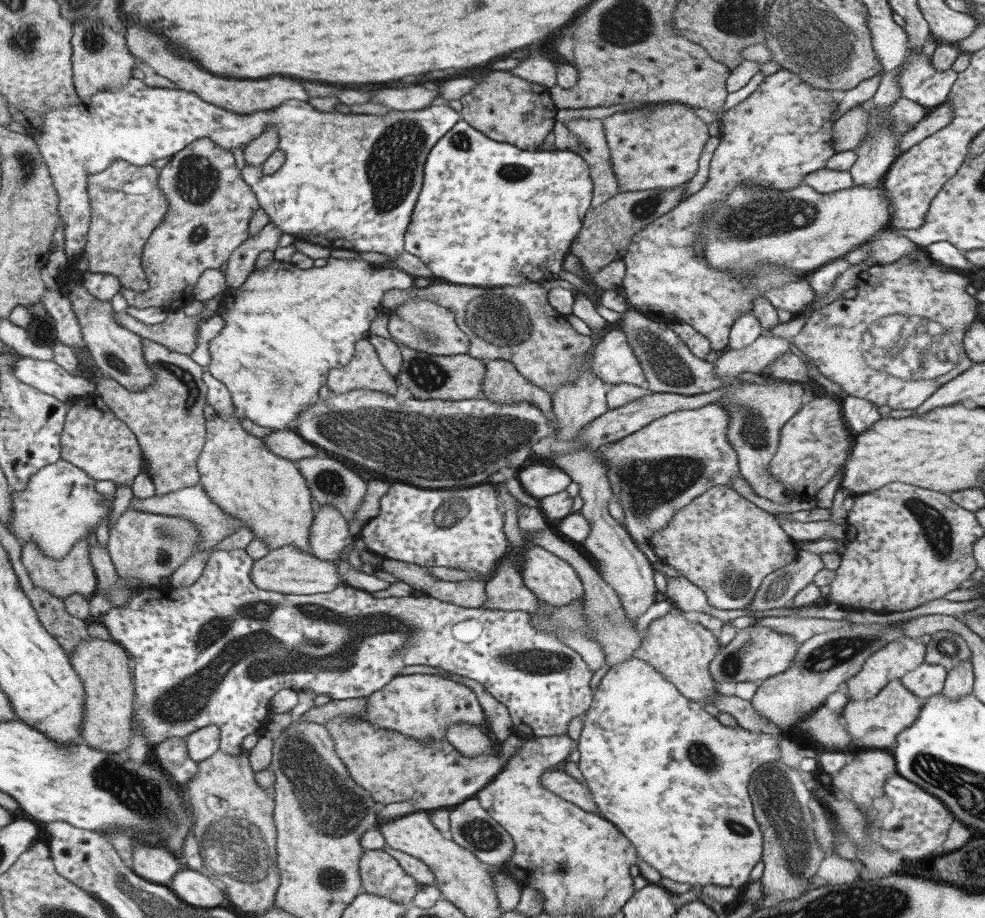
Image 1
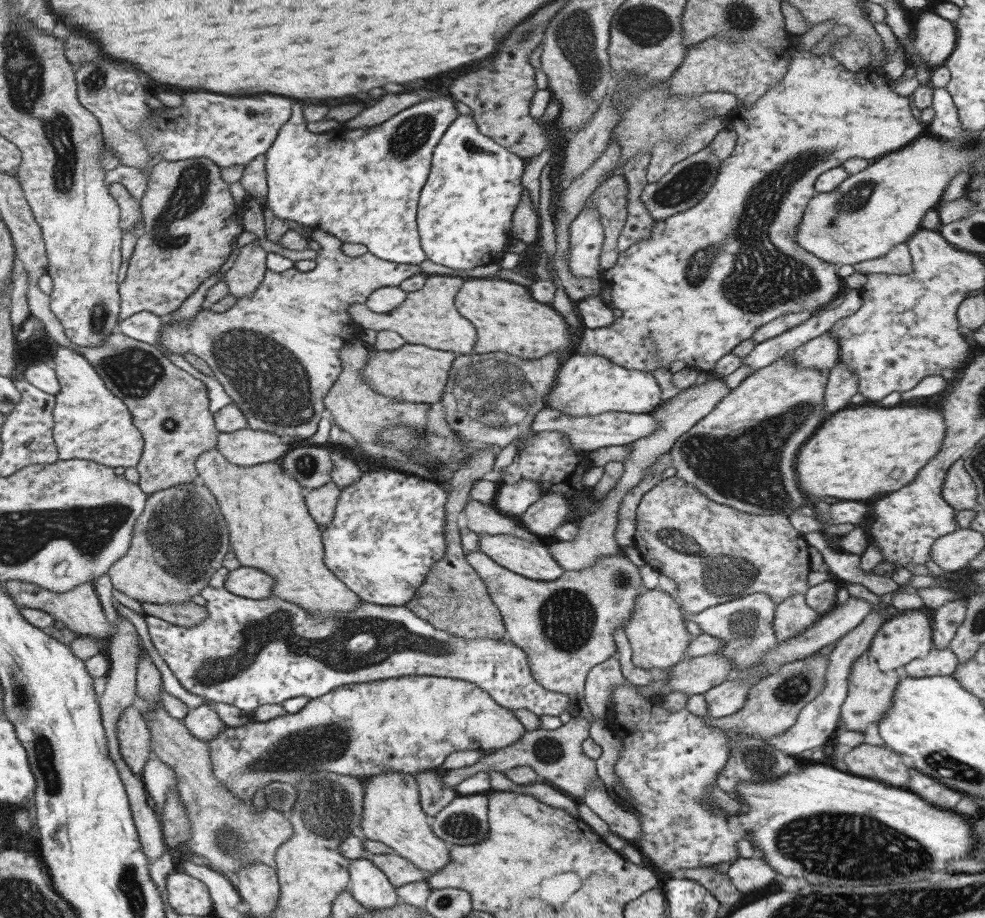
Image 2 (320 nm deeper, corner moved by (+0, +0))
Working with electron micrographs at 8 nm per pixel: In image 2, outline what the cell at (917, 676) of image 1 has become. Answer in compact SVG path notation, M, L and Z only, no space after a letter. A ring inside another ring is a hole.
M932 648L925 656L904 664L901 672L911 678L951 676L957 665L957 657L951 650Z

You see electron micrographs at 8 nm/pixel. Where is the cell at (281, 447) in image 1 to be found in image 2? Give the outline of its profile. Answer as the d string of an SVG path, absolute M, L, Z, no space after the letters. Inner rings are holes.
M246 426L233 432L218 432L215 447L231 464L253 466L279 461L292 449L292 443L293 439Z

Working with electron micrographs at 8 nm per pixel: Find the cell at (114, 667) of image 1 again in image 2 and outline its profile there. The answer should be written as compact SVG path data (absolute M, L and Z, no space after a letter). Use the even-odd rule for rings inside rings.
M128 706L117 720L117 744L123 763L139 775L151 754L150 732L137 709Z

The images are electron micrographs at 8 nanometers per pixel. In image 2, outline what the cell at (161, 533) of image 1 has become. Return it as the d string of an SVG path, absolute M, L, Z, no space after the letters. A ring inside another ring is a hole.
M196 482L178 484L147 495L141 514L135 519L129 549L106 572L112 588L137 602L179 604L189 602L205 588L210 576L222 566L224 554L230 550L226 522L208 488Z

